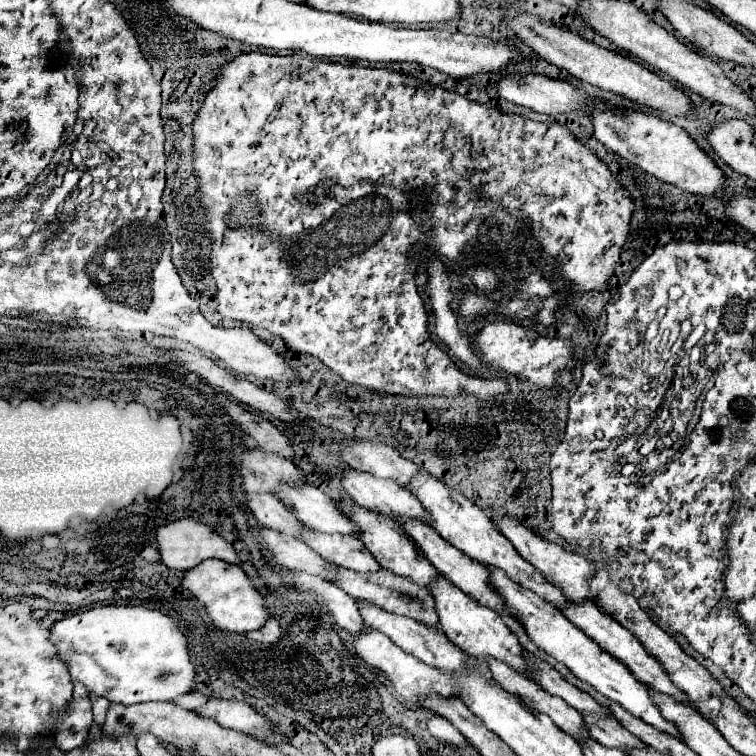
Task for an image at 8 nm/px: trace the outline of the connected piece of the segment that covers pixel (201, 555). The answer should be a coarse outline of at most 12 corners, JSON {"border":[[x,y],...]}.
{"border":[[192,518],[158,528],[162,562],[186,572],[202,560],[240,564],[230,542]]}

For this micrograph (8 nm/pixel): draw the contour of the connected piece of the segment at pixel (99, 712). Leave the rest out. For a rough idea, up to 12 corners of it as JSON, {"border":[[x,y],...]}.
{"border":[[92,696],[94,724],[102,728],[108,700]]}

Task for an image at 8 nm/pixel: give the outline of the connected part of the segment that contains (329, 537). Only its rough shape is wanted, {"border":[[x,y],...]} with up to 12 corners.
{"border":[[308,530],[306,544],[354,572],[378,572],[360,538]]}

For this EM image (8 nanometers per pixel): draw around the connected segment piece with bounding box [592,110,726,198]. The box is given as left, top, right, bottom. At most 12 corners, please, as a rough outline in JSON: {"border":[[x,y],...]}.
{"border":[[594,112],[594,136],[662,182],[702,198],[726,176],[680,126]]}

